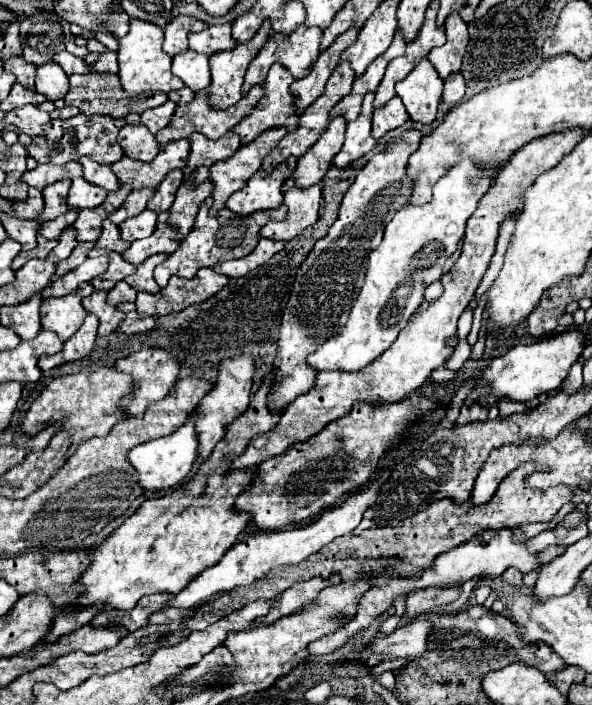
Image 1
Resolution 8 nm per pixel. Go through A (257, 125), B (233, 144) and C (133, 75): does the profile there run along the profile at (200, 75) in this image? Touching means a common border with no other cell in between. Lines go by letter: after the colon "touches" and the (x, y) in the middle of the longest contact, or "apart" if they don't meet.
A: apart
B: apart
C: touches (174, 74)

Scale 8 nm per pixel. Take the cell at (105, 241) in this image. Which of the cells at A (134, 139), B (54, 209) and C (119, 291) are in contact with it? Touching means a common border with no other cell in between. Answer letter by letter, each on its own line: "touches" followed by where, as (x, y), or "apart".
A: apart
B: apart
C: apart

